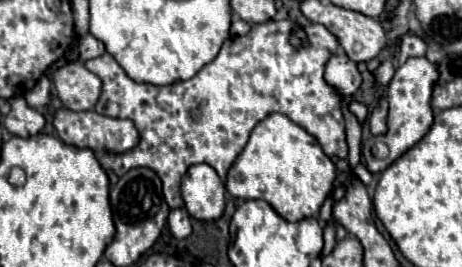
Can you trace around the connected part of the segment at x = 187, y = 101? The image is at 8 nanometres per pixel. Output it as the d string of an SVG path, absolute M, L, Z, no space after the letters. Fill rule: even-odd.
M266 21L248 35L228 37L218 57L202 67L192 79L168 87L132 81L112 55L90 59L84 65L102 79L102 93L96 113L134 121L140 141L124 153L108 153L110 169L122 177L130 167L150 167L158 171L166 203L172 209L184 207L180 199L180 179L190 165L208 163L220 179L246 145L250 131L270 113L282 113L318 139L328 157L348 157L340 95L324 81L326 61L338 53L338 41L322 25L308 25L308 47L296 49L288 39L292 21Z

